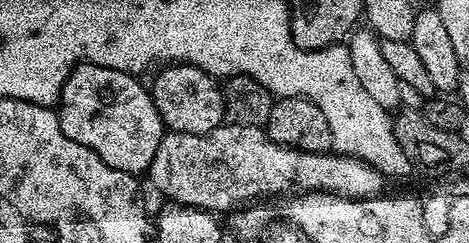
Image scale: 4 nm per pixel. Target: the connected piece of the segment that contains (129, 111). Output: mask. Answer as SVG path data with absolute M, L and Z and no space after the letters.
M77 65L63 85L57 112L61 131L65 131L65 135L73 139L73 143L81 143L81 147L89 147L89 151L93 151L102 161L109 163L109 167L117 167L117 171L143 175L153 163L153 155L157 155L157 147L161 147L165 126L151 98L150 88L146 84L142 85L139 80L136 74L109 67Z

